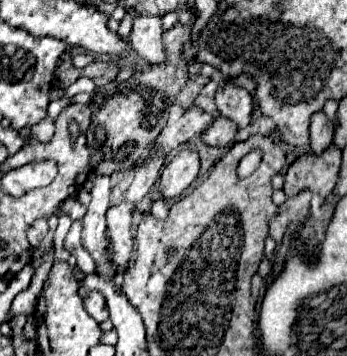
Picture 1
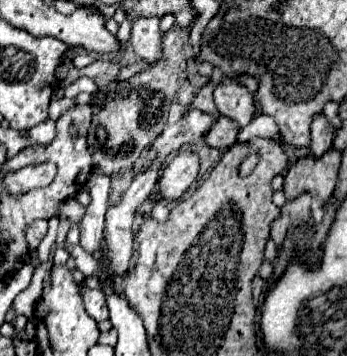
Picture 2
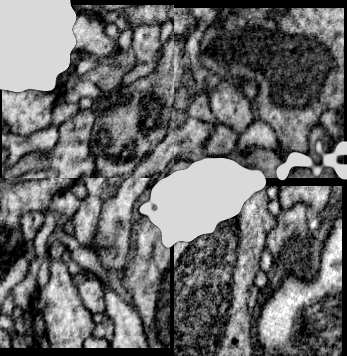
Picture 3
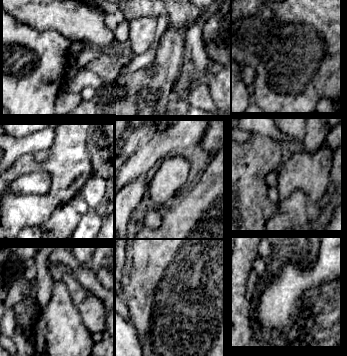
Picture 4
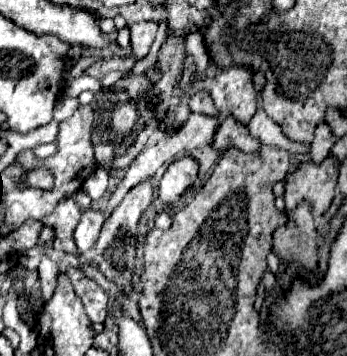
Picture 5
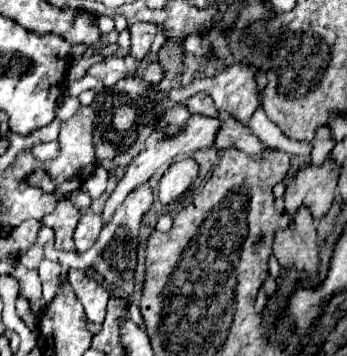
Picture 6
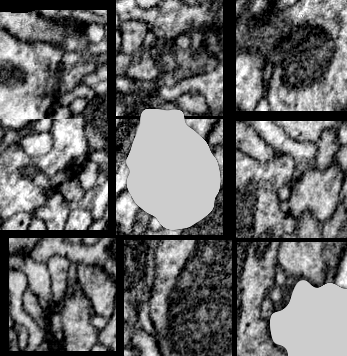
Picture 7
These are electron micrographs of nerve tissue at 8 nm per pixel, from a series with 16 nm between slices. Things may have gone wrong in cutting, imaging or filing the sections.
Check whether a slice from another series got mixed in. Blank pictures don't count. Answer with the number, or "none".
none

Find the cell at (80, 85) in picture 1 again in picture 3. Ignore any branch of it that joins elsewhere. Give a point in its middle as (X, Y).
(84, 89)

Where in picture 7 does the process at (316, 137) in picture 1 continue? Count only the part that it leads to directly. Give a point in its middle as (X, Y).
(328, 146)

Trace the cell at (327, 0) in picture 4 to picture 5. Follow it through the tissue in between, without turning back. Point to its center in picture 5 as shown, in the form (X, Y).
(305, 53)

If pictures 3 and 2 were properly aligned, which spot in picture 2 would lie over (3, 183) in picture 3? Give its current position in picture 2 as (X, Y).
(7, 191)

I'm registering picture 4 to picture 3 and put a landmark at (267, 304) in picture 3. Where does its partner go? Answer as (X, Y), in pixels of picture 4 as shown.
(264, 287)

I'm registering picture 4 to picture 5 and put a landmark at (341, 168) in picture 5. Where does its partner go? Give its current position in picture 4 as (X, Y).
(334, 160)

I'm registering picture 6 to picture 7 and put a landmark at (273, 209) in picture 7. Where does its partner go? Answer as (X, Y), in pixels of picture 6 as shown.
(268, 208)

